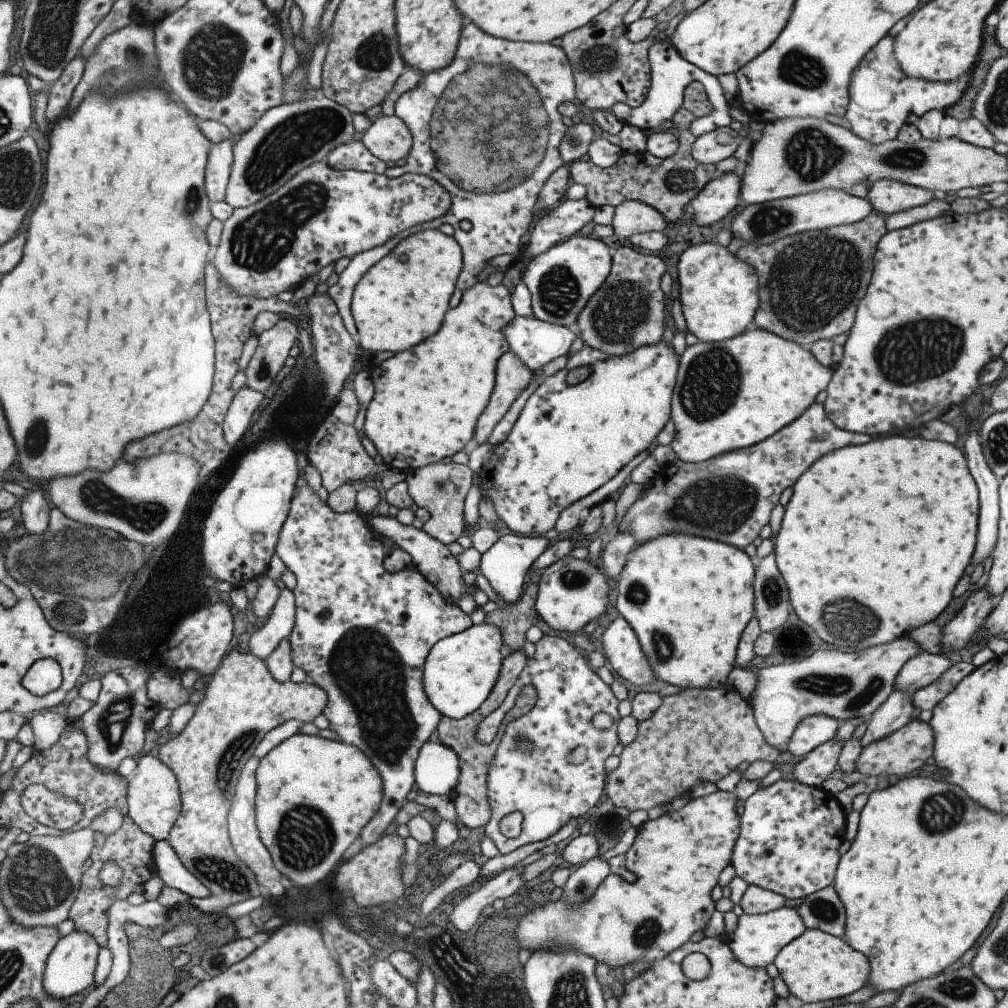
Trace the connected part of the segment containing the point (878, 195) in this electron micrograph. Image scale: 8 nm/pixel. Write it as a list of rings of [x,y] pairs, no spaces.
[[[887,179],[871,184],[866,196],[872,211],[883,216],[923,206],[932,199],[934,195],[929,190]]]

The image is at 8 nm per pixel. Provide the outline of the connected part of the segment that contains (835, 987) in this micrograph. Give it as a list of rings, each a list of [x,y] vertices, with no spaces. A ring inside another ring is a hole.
[[[806,929],[803,934],[785,944],[772,961],[789,993],[803,1003],[834,1001],[866,986],[869,975],[867,958],[836,938],[817,929]]]

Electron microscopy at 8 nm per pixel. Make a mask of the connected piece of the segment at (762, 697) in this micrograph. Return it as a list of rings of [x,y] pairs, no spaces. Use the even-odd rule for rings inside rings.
[[[752,617],[739,638],[734,666],[757,674],[755,690],[749,701],[752,716],[767,744],[779,752],[785,750],[785,742],[790,740],[795,726],[807,716],[829,716],[837,722],[851,718],[867,720],[893,691],[894,680],[903,664],[922,652],[905,636],[865,650],[817,650],[796,662],[757,668],[751,660],[756,656],[753,644],[759,634],[758,622]]]

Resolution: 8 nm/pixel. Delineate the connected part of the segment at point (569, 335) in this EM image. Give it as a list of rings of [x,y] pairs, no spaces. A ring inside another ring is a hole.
[[[516,316],[503,330],[510,351],[523,360],[531,372],[543,370],[551,360],[567,355],[576,338],[574,330],[548,324],[535,316]]]

